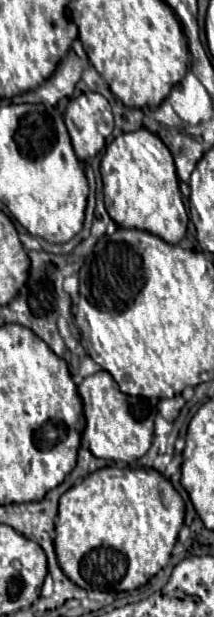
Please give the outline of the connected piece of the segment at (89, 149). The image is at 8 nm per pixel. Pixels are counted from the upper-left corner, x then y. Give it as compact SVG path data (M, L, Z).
M93 92L70 99L64 122L79 159L89 159L100 153L114 128L114 118L107 99Z

